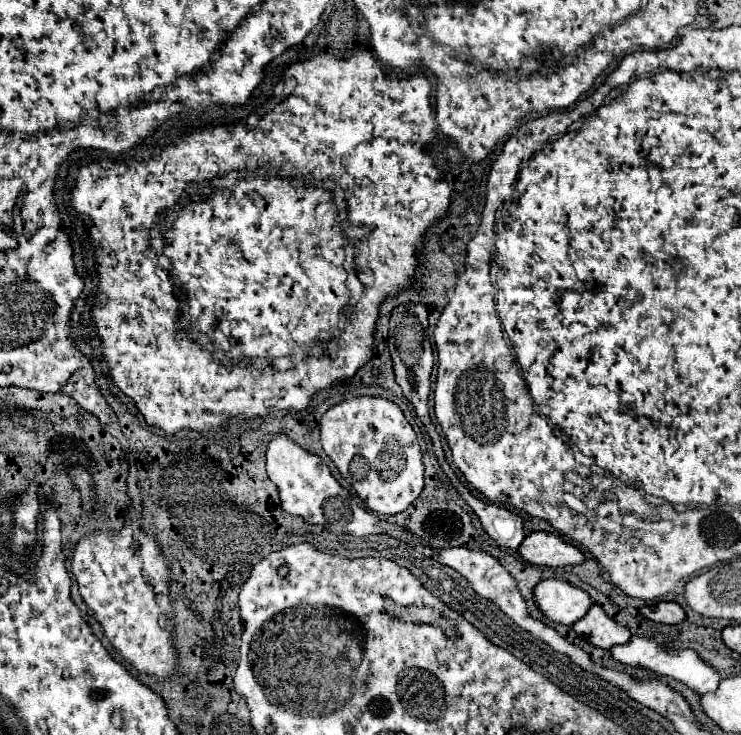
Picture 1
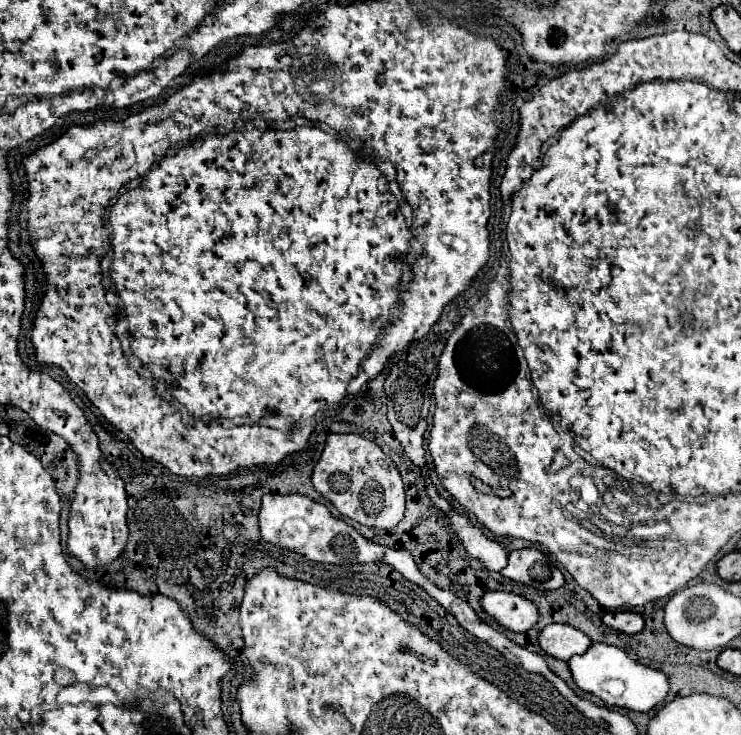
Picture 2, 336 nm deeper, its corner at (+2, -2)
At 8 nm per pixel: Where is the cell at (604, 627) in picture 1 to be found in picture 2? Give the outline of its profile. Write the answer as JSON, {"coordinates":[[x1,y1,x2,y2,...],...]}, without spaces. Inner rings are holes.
{"coordinates":[[566,623,546,625,540,631,538,641,548,655,554,655,556,659,562,659,562,661,568,661,572,655,586,653,588,645,592,643,592,639,586,633]]}

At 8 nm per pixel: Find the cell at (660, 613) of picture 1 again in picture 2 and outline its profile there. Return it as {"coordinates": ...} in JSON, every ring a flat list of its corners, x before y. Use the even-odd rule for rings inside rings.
{"coordinates":[[606,611,602,621,608,627,622,631,622,633,628,633,628,635,640,633,644,629,644,619,638,613,632,613,632,611]]}

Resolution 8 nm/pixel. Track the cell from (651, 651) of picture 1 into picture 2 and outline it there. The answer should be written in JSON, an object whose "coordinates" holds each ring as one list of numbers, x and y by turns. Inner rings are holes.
{"coordinates":[[592,643,584,655,572,657,568,665,576,685,582,691,600,697,606,705,616,705,646,713,656,705,664,703,664,699,668,697,668,675,664,675,664,671,634,661,624,649,614,645]]}

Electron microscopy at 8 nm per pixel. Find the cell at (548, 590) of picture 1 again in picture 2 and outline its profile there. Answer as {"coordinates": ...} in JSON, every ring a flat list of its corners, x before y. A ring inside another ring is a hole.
{"coordinates":[[490,591,480,599,484,611,510,631,524,633,540,621,538,605,522,595,508,591]]}

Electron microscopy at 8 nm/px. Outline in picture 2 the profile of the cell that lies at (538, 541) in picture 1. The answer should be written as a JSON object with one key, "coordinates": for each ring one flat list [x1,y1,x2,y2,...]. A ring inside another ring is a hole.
{"coordinates":[[534,547,512,551,508,565,500,573,512,581,538,589,560,589,564,585,562,571,548,559,548,555]]}

